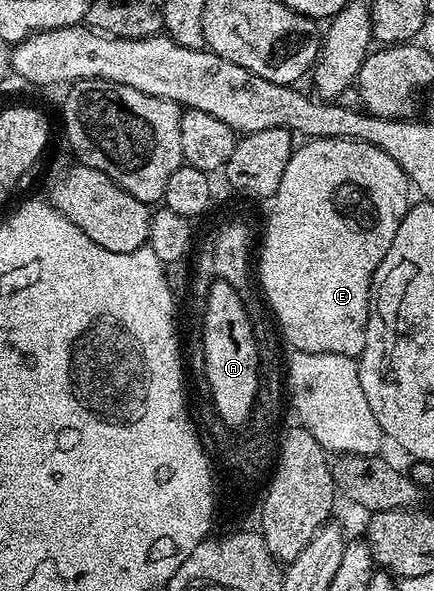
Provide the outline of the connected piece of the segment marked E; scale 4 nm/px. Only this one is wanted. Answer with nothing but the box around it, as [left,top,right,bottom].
[257,139,409,358]

